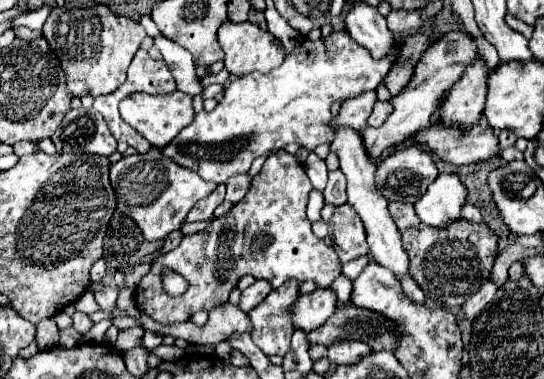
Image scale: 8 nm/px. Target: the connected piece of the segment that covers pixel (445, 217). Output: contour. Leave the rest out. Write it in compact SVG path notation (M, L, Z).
M439 175L427 189L427 193L413 205L417 217L431 227L445 229L451 225L465 203L467 189L455 175Z

